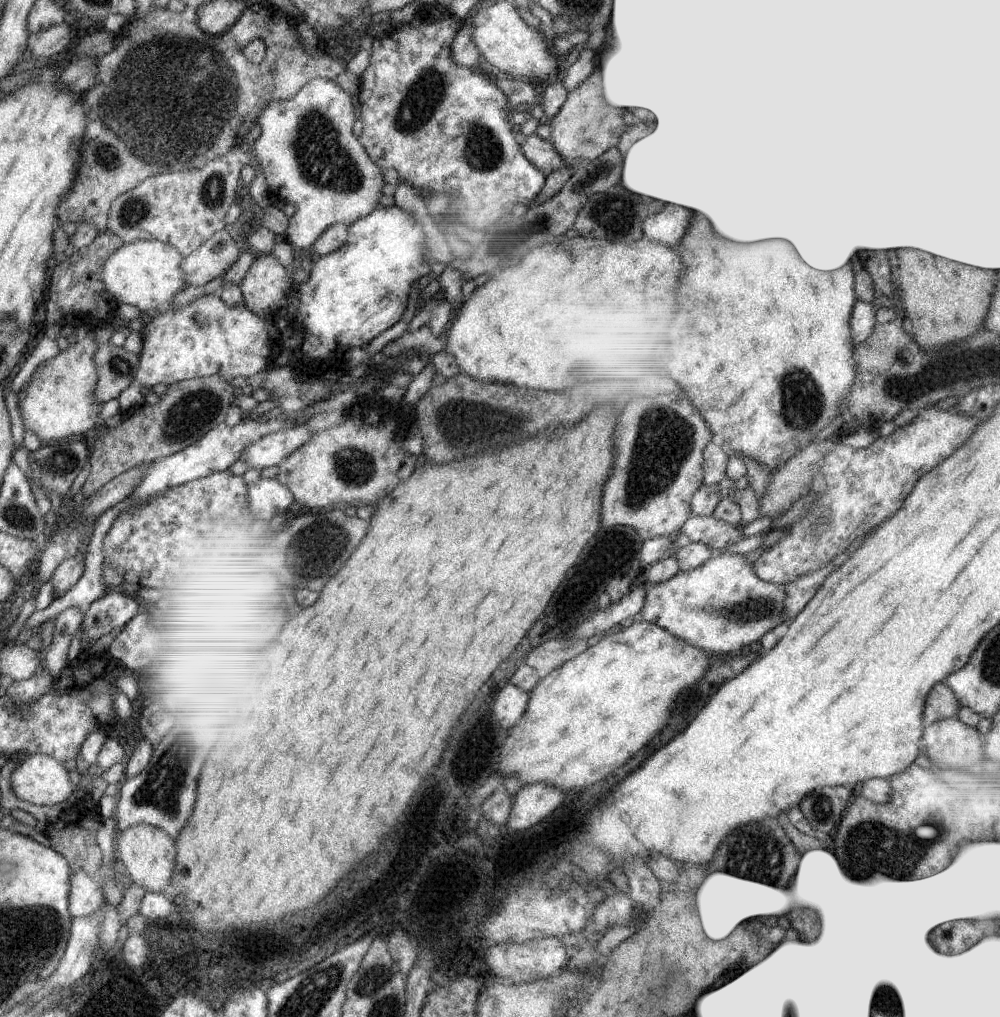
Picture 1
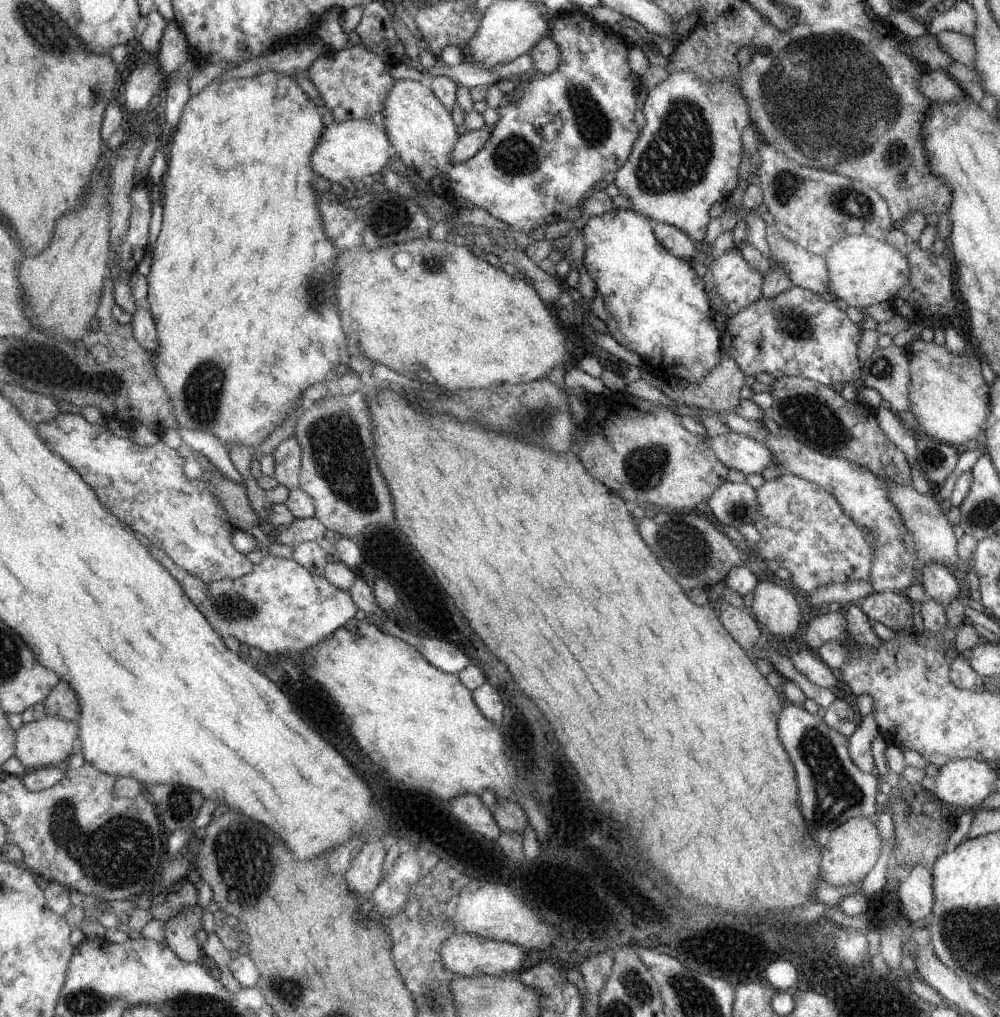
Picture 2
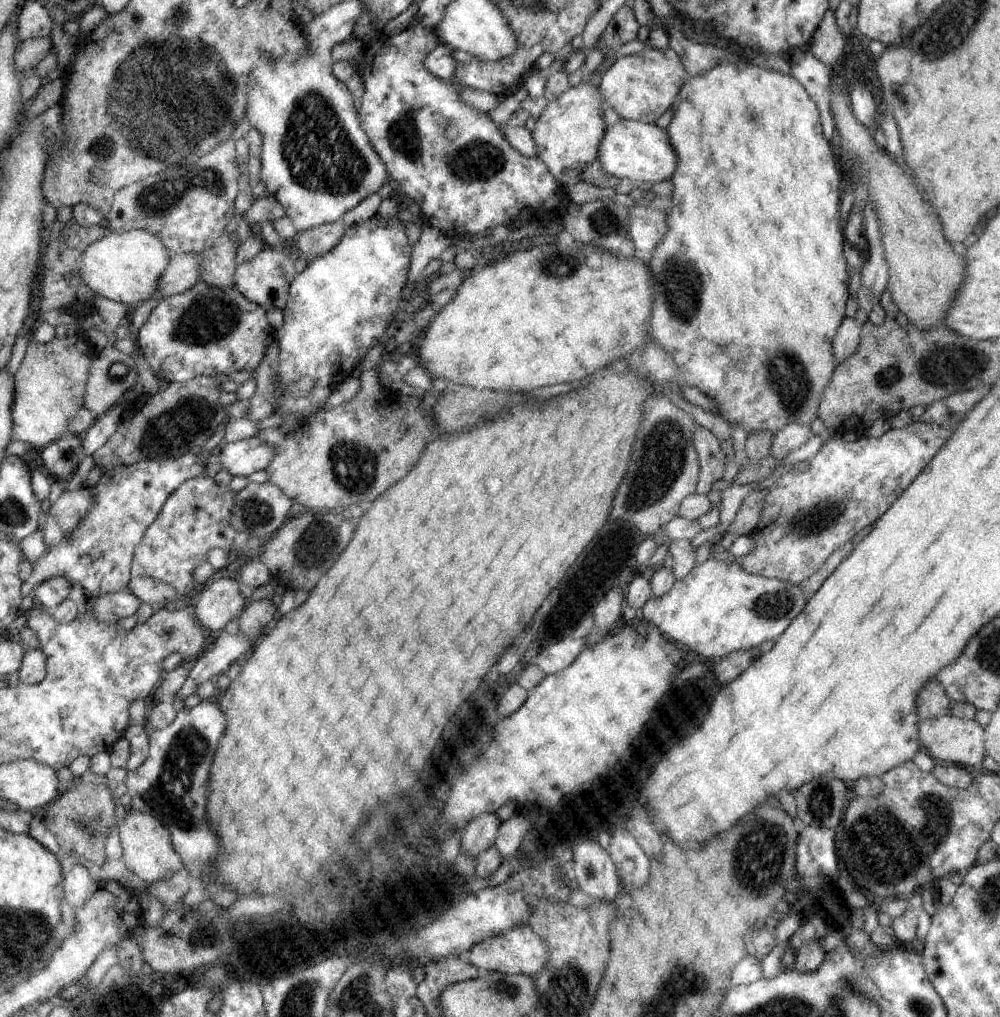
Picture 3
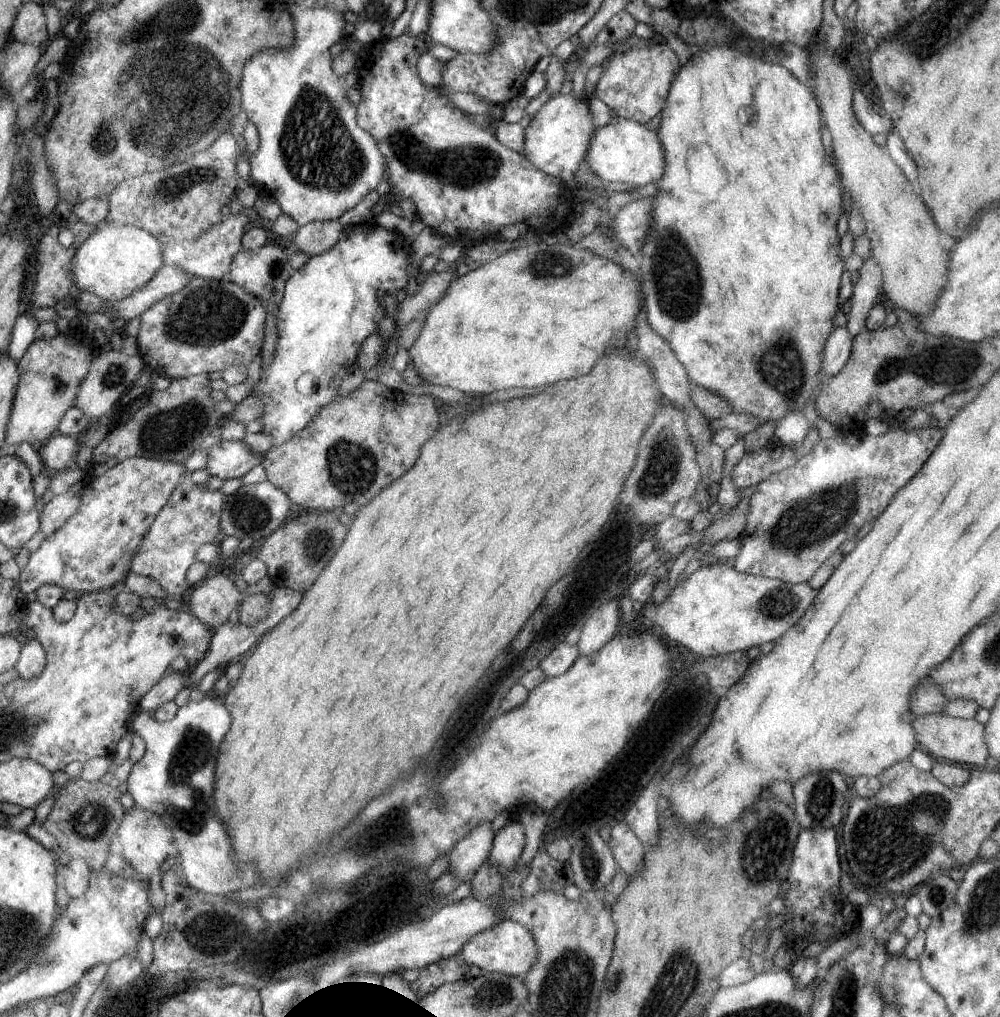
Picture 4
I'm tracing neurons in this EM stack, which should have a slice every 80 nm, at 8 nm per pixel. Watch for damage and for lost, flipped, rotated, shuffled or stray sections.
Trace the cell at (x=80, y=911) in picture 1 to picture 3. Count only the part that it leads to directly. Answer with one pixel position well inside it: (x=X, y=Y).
(x=79, y=886)

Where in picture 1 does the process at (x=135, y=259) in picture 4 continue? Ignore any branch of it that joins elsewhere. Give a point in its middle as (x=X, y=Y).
(x=147, y=275)

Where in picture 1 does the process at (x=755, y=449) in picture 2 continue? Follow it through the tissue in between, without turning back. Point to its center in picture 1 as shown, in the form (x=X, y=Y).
(x=270, y=451)

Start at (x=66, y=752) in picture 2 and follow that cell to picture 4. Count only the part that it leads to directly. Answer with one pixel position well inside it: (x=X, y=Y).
(x=957, y=740)

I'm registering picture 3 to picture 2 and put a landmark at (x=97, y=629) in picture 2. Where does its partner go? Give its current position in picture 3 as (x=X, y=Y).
(x=902, y=629)

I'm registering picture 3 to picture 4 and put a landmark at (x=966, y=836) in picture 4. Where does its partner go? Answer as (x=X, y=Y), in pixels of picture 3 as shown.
(x=966, y=836)

